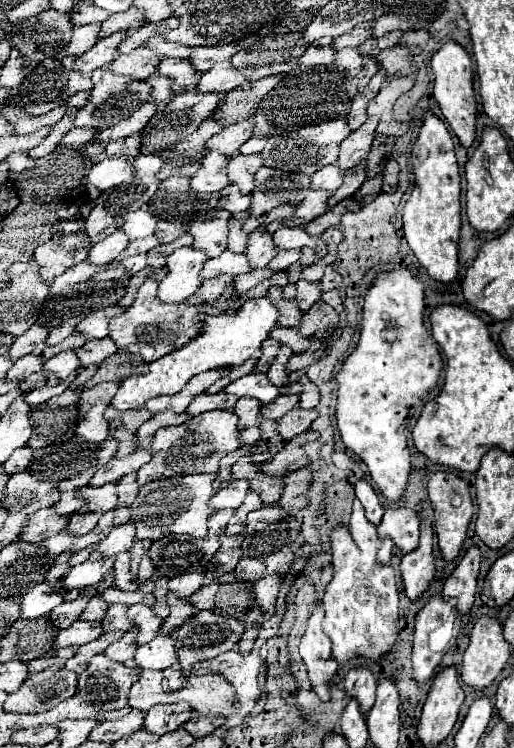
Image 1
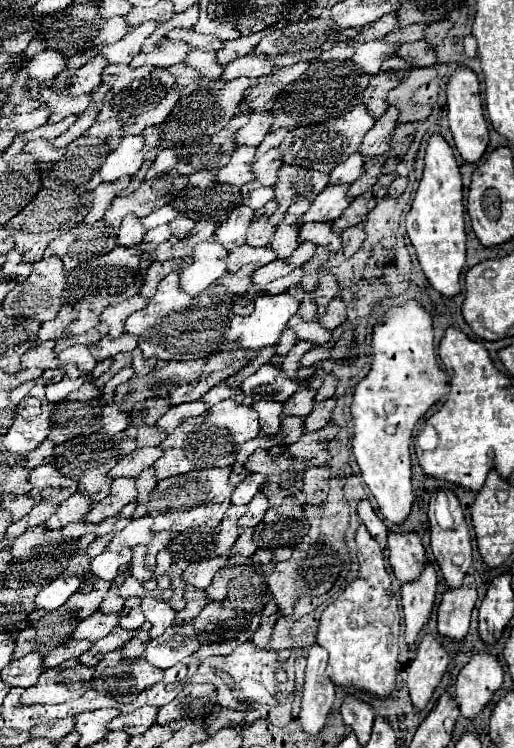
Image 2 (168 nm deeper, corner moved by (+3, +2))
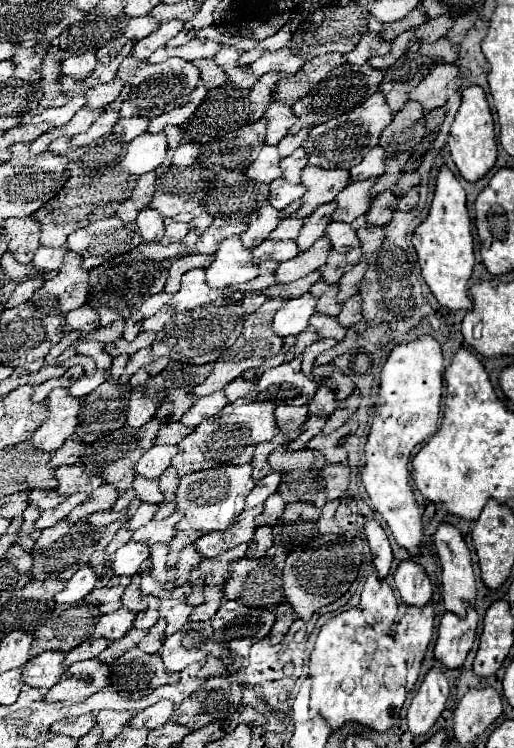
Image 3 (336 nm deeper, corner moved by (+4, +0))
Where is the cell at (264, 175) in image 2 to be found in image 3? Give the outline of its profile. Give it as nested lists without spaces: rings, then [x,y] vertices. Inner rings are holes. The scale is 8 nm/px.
[[[299,147],[299,149],[293,151],[293,155],[285,157],[285,159],[281,161],[281,167],[283,167],[283,171],[285,171],[283,179],[287,179],[289,183],[299,183],[301,171],[309,165],[309,163],[307,163],[307,155],[309,155],[309,151],[303,149],[303,147]]]

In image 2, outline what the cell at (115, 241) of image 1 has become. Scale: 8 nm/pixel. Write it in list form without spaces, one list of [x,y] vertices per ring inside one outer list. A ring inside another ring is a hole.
[[[128,215],[120,225],[120,231],[116,235],[116,245],[118,247],[134,247],[142,241],[144,233],[146,233],[146,229],[140,225],[140,219],[134,215]]]

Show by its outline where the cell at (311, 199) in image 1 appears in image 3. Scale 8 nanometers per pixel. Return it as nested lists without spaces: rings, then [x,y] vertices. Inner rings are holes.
[[[375,179],[349,183],[339,193],[339,199],[335,199],[335,203],[339,207],[339,211],[335,211],[335,221],[353,223],[355,219],[363,217],[369,211],[371,203],[373,203],[373,195],[371,195],[373,183],[375,183]]]

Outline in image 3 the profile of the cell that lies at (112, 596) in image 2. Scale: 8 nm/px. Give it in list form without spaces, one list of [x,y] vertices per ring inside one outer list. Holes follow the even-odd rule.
[[[137,575],[137,581],[131,583],[131,585],[125,589],[125,593],[123,593],[123,607],[131,609],[131,611],[139,611],[139,609],[141,609],[141,597],[143,597],[143,595],[141,595],[139,583],[141,583],[141,577]]]

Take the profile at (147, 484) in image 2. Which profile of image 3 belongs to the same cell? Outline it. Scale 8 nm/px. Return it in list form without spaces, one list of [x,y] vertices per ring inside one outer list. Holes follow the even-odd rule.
[[[169,467],[157,481],[159,481],[161,491],[165,495],[165,503],[173,503],[173,509],[171,511],[175,511],[175,507],[177,507],[175,493],[177,493],[177,487],[179,487],[179,475],[177,475],[177,471],[173,467]]]

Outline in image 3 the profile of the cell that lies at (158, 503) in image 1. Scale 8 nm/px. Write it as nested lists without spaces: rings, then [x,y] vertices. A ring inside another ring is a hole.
[[[247,463],[247,465],[215,467],[181,477],[175,501],[177,501],[177,511],[183,511],[185,517],[177,529],[203,529],[203,531],[227,529],[243,513],[245,499],[257,485],[251,473],[253,467],[251,463]]]

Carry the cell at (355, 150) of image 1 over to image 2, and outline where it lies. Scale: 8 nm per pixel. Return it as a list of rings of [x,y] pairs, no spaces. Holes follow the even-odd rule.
[[[390,107],[380,119],[376,119],[376,125],[362,139],[358,151],[362,157],[370,159],[376,155],[384,155],[390,149],[390,133],[396,127],[396,117],[398,117],[398,109]]]

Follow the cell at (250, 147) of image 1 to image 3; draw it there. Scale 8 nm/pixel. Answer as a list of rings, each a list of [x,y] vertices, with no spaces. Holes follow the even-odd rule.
[[[301,129],[297,135],[287,135],[287,137],[279,143],[279,153],[281,153],[283,157],[291,155],[291,153],[293,153],[297,147],[301,147],[303,141],[309,137],[309,131],[311,131],[311,129]]]

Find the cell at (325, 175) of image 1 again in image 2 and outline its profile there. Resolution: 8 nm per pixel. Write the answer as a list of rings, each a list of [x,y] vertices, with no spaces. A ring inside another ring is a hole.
[[[354,153],[352,157],[338,163],[330,171],[330,183],[348,183],[348,185],[354,183],[362,173],[362,165],[364,165],[364,159],[358,153]]]

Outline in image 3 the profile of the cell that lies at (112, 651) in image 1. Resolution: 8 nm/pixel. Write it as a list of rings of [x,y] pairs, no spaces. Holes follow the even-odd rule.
[[[159,619],[159,623],[155,623],[151,629],[149,629],[149,635],[145,635],[145,639],[137,645],[141,651],[147,651],[147,653],[157,653],[163,645],[163,637],[165,637],[165,627],[167,627],[167,621],[165,619]]]

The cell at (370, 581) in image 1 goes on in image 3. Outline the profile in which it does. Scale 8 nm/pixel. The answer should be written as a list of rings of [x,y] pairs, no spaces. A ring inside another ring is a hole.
[[[347,609],[339,615],[333,615],[319,631],[315,649],[309,659],[309,677],[311,677],[311,713],[327,721],[331,731],[355,723],[369,727],[373,731],[389,731],[399,721],[399,711],[407,699],[407,667],[405,659],[399,653],[395,637],[379,637],[371,627],[367,627],[361,609]]]

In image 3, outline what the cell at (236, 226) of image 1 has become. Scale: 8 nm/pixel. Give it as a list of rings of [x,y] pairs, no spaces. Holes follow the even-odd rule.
[[[291,211],[289,215],[285,215],[281,221],[279,221],[279,225],[277,225],[277,229],[271,233],[271,237],[269,239],[295,239],[297,235],[299,235],[299,231],[301,231],[301,227],[305,225],[305,219],[303,217],[297,217],[297,213],[295,211]]]

